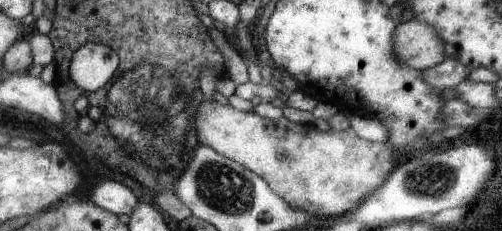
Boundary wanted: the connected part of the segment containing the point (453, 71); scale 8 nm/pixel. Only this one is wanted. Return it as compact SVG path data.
M447 58L443 62L440 62L440 64L422 70L422 80L430 88L443 90L460 84L462 80L467 80L470 72L469 68L462 66L462 62L456 62L454 59Z

